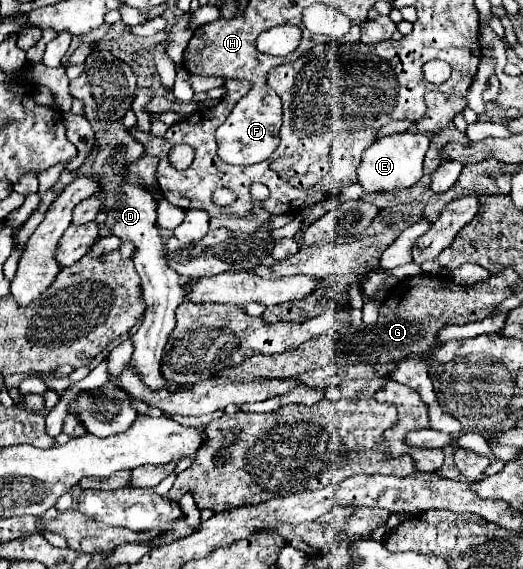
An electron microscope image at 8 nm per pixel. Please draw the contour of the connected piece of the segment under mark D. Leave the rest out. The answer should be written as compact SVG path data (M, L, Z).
M95 48L85 60L83 74L77 80L69 82L69 92L73 98L85 104L85 118L91 122L97 144L101 148L93 164L93 176L103 184L101 198L103 198L103 206L107 212L105 226L109 228L111 234L119 236L123 242L135 244L133 264L135 264L137 274L141 276L141 288L143 288L143 300L147 304L147 312L141 320L141 326L137 326L137 330L131 336L131 342L133 342L131 368L141 376L141 382L147 388L159 390L159 386L163 386L165 382L161 374L163 348L169 340L171 330L175 328L175 310L185 300L185 296L183 296L181 280L177 272L171 270L163 258L165 250L163 250L163 242L161 242L161 236L155 224L155 218L157 218L155 198L143 186L127 184L123 176L125 166L143 156L143 146L135 142L131 134L125 130L125 126L121 124L121 118L131 108L131 102L135 98L137 78L125 62L121 62L119 58L115 58L113 54L105 50Z

